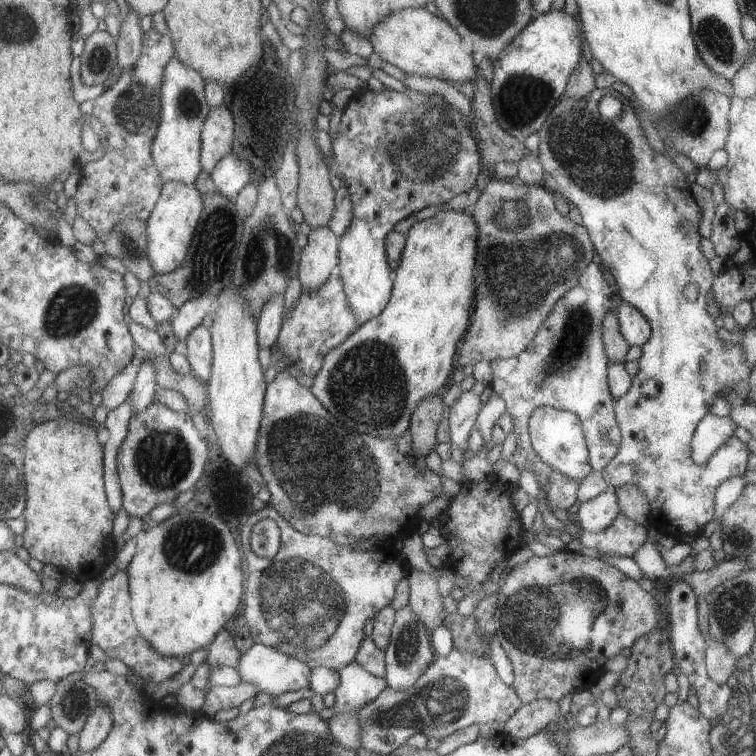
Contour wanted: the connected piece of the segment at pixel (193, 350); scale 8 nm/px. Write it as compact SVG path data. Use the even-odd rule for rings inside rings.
M199 324L185 338L185 341L186 358L190 363L192 373L206 384L211 375L213 359L213 344L209 327Z

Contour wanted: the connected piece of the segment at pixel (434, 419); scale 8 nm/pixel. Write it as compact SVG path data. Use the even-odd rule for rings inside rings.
M438 393L426 397L416 405L409 424L413 440L410 454L419 458L421 455L426 456L431 449L435 448L436 430L444 414L444 405Z

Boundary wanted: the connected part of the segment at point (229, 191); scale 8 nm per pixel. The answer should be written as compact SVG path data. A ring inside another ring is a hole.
M234 153L221 158L211 170L215 187L226 198L234 201L235 196L252 182L252 165Z

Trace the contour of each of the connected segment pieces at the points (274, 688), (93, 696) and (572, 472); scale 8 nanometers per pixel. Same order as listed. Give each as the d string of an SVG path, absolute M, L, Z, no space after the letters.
M254 643L245 653L241 653L236 669L242 682L254 685L257 692L272 696L297 691L310 684L311 668L308 664L266 645Z
M68 677L56 682L54 694L48 701L51 718L68 734L79 733L97 703L97 692L84 681L70 681Z
M550 405L535 408L529 418L529 435L538 456L557 471L577 481L592 472L584 432L580 426L579 416L575 412L556 410Z

